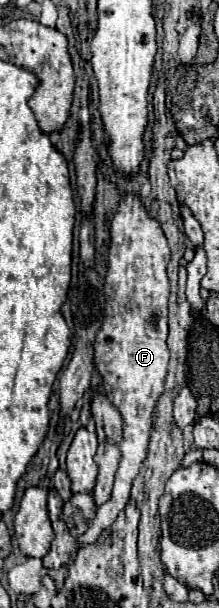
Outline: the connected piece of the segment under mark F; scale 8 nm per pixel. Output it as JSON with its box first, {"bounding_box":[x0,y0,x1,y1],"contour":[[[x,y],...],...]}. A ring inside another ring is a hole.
{"bounding_box":[76,195,170,547],"contour":[[[124,195],[110,221],[108,273],[104,281],[106,315],[102,321],[102,329],[98,331],[94,341],[94,365],[104,379],[106,395],[120,409],[124,419],[124,439],[120,443],[122,461],[116,471],[110,501],[98,509],[88,531],[76,539],[78,547],[96,543],[102,531],[116,521],[120,511],[124,511],[130,499],[132,481],[136,479],[142,461],[146,459],[150,439],[148,431],[152,429],[152,411],[164,391],[164,379],[170,359],[170,351],[166,345],[170,297],[170,279],[166,273],[168,261],[170,247],[162,225],[154,217],[150,217],[140,195]]]}

